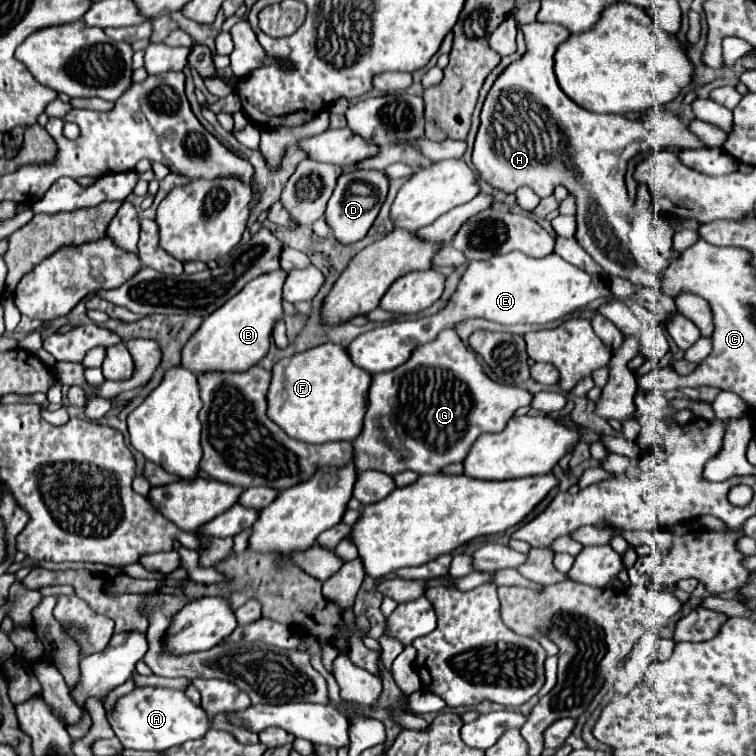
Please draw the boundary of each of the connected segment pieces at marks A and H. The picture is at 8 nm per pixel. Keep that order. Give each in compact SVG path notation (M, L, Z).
M136 687L116 701L106 719L120 743L136 751L166 751L190 739L202 739L212 729L212 719L202 705L190 701L184 691L168 687Z
M528 23L522 27L526 43L526 53L520 61L512 63L492 85L484 107L482 107L482 123L474 143L472 161L482 179L492 183L496 189L504 193L514 193L518 187L528 185L538 197L548 197L556 185L564 185L568 193L576 197L578 215L576 221L584 225L584 237L576 239L580 247L602 265L608 277L622 277L628 279L636 289L638 287L656 287L660 283L662 271L669 265L669 261L660 255L634 255L630 247L630 225L636 217L636 207L626 195L626 163L642 151L660 151L668 147L678 149L702 149L702 141L688 131L688 127L680 121L676 111L666 111L660 107L652 107L648 115L640 119L626 119L622 115L600 115L582 109L556 83L554 75L554 53L560 43L564 43L570 33L560 25L546 25L546 23Z

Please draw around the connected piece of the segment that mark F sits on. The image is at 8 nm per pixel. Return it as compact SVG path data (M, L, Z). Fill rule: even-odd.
M324 343L278 361L268 391L268 417L290 437L306 443L354 441L362 431L372 375L350 361L346 347Z

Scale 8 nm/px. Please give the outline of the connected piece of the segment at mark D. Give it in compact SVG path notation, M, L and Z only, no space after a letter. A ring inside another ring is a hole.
M354 171L354 173L340 175L336 189L328 201L326 215L324 215L326 223L332 227L334 237L342 245L352 245L352 243L364 239L364 235L372 227L372 223L386 199L386 193L388 193L388 179L382 171Z

